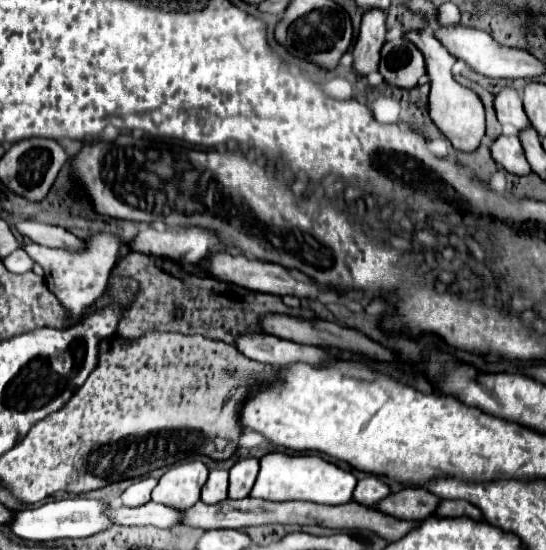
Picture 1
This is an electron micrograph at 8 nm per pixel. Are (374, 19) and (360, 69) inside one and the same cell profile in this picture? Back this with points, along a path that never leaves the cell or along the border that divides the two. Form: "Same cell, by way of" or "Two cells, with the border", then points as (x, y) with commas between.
Same cell, by way of (362, 55)

